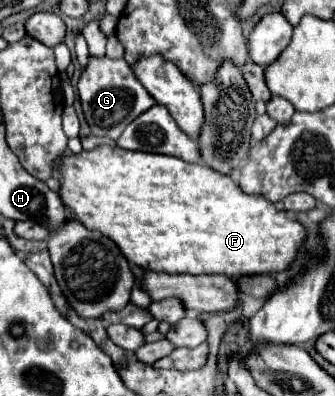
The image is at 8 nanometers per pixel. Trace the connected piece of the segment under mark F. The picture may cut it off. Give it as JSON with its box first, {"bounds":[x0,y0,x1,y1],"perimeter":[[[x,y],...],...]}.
{"bounds":[58,145,306,279],"perimeter":[[[98,145],[92,151],[82,149],[76,155],[64,155],[58,161],[58,171],[58,195],[64,207],[72,209],[86,229],[100,231],[112,239],[130,263],[146,271],[208,273],[232,279],[242,275],[276,273],[290,267],[296,249],[306,239],[304,227],[296,219],[290,219],[284,209],[264,201],[264,197],[244,193],[230,175],[214,173],[198,163],[184,163],[178,157]]]}

